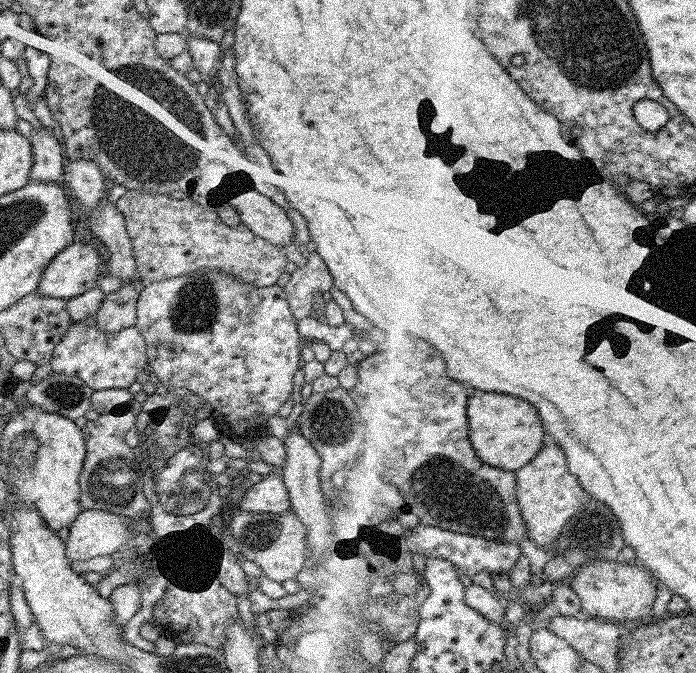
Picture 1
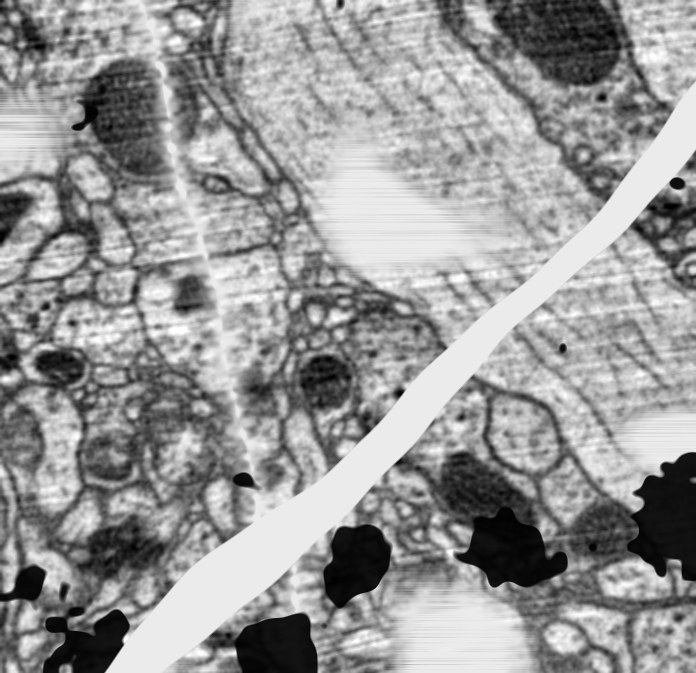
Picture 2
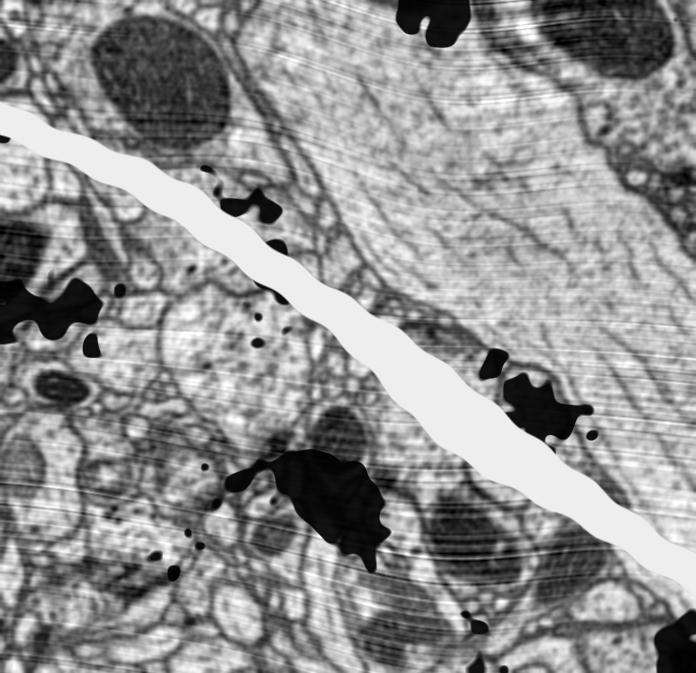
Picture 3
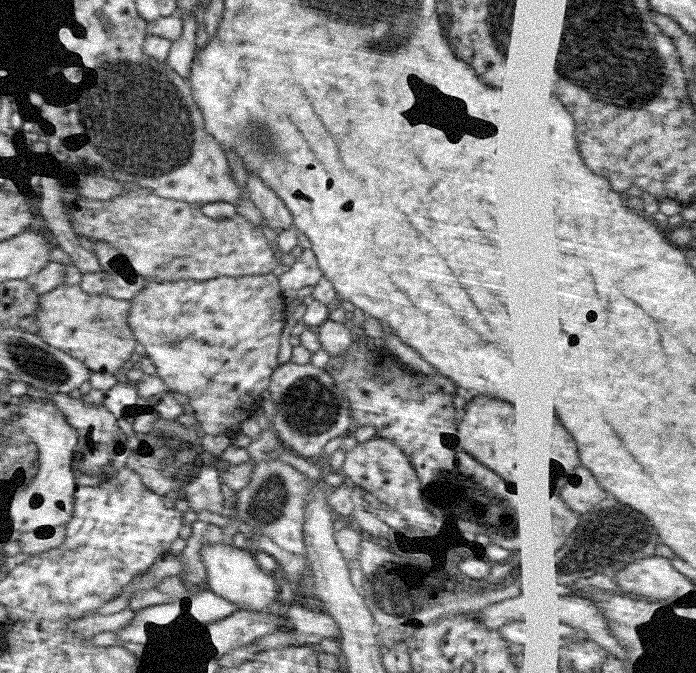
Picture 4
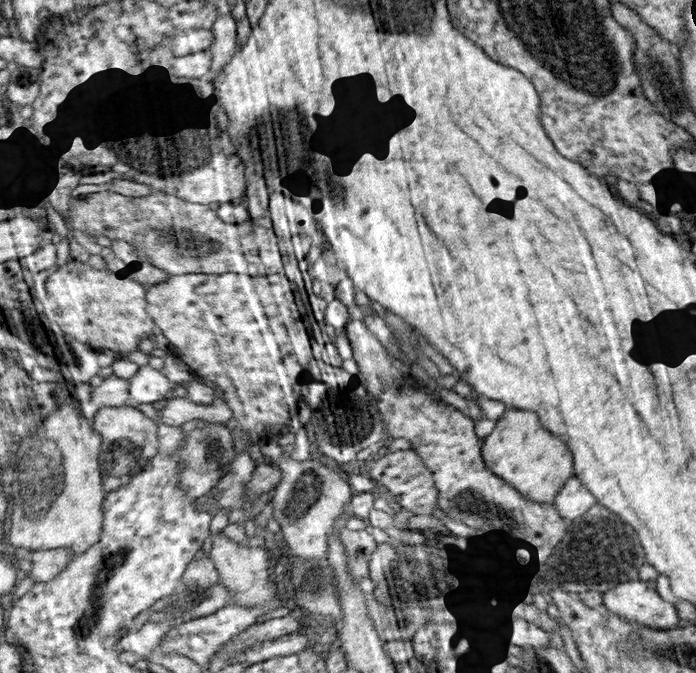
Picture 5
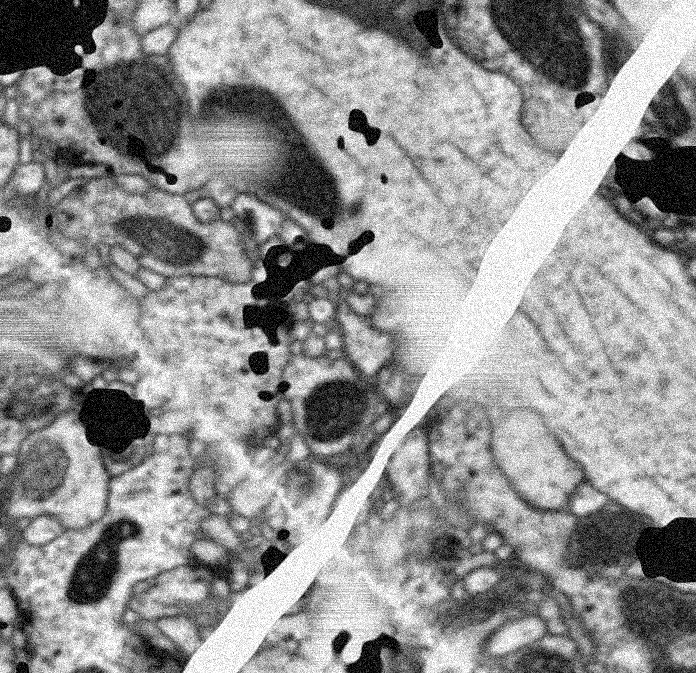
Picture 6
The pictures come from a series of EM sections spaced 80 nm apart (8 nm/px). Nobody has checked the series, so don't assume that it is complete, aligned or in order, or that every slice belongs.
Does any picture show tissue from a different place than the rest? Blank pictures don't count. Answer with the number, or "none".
none

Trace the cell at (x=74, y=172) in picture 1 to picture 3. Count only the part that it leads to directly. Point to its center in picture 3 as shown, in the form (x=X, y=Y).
(x=127, y=204)

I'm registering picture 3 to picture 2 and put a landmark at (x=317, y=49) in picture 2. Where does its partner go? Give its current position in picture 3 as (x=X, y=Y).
(x=349, y=55)

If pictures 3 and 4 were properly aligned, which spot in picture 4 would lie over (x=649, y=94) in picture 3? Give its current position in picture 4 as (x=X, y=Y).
(x=644, y=128)

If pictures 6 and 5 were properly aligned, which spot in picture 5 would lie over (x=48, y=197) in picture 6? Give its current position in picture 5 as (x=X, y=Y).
(x=51, y=202)

